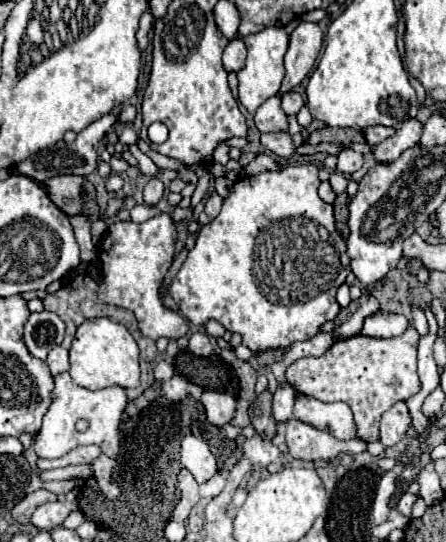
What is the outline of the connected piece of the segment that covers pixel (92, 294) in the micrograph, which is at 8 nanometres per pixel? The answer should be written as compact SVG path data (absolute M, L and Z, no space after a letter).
M79 274L79 276L75 276L75 278L73 278L73 282L71 282L69 286L65 286L65 288L57 290L55 294L47 294L47 298L43 300L43 304L45 304L45 310L51 310L51 312L59 314L59 316L61 316L61 320L67 324L67 336L65 336L65 342L63 342L63 346L65 346L65 348L69 348L69 346L71 346L71 340L73 340L73 334L75 334L75 328L77 328L81 322L85 322L85 320L89 320L89 318L105 316L105 318L111 318L111 320L121 322L121 324L125 324L125 326L127 326L127 330L131 332L131 336L137 340L139 350L141 350L141 358L143 358L145 362L153 362L153 360L155 360L155 356L157 356L155 342L153 342L151 338L147 338L147 336L143 336L143 334L141 334L141 330L137 328L137 320L135 320L133 312L123 310L123 308L117 308L117 306L103 304L103 302L97 298L97 284L95 284L89 276L81 276L81 274Z

